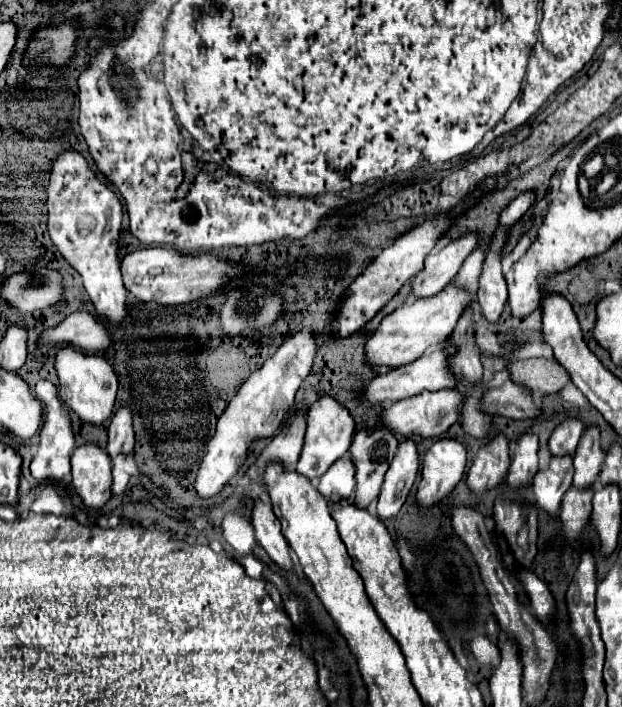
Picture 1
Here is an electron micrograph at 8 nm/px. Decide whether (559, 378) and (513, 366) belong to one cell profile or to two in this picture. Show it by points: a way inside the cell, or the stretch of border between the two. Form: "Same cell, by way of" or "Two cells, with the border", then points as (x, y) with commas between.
Same cell, by way of (537, 374)

